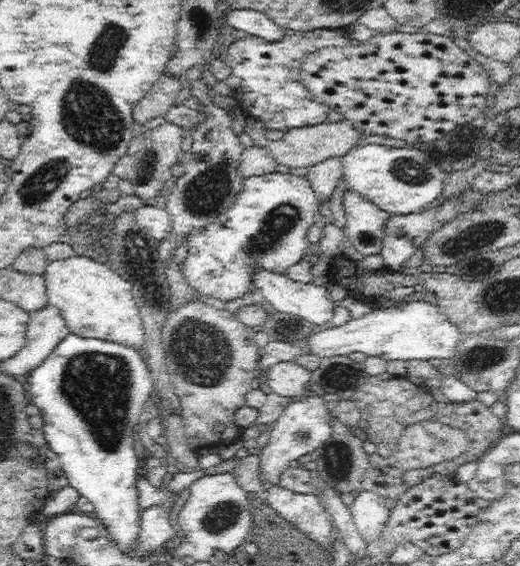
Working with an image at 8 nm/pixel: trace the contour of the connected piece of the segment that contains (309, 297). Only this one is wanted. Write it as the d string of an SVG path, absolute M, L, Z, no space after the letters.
M258 270L252 276L253 287L268 300L278 311L295 314L300 319L308 320L315 325L325 324L334 316L334 302L328 297L328 292L333 286L329 281L324 286L316 286L313 283L304 283L292 280L286 273Z

